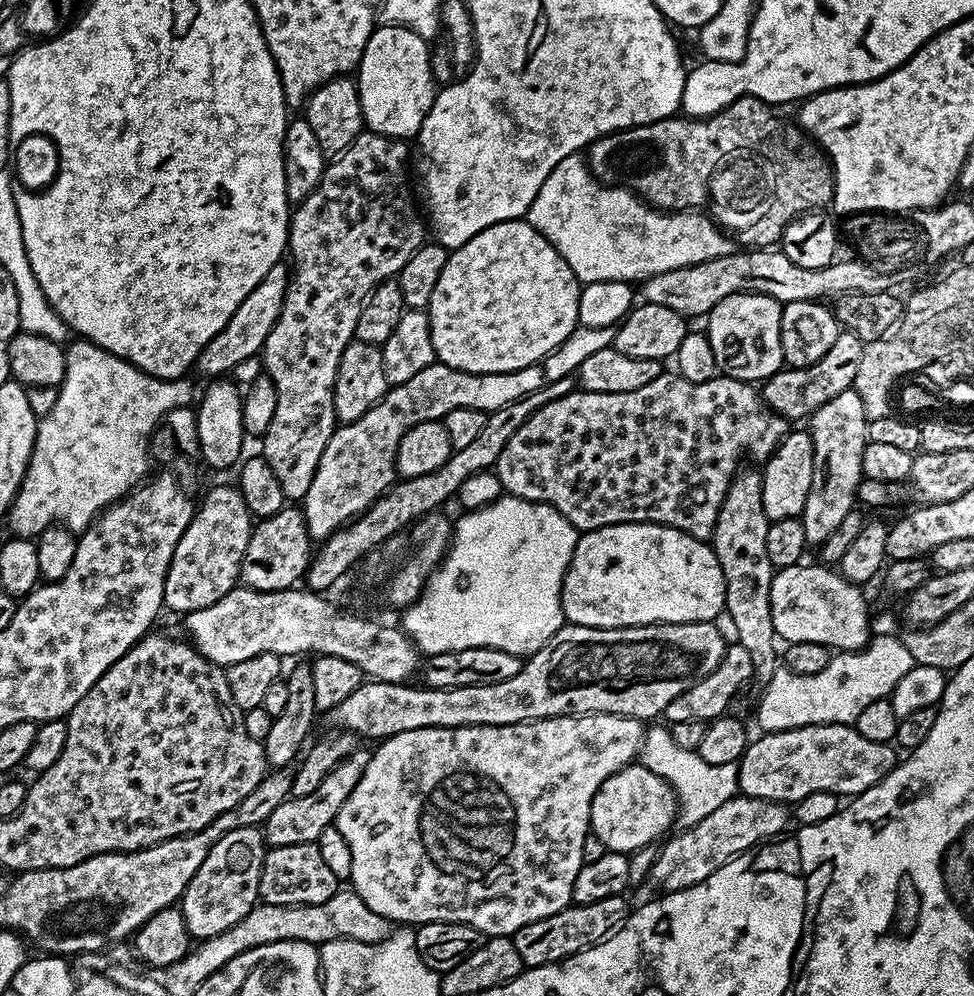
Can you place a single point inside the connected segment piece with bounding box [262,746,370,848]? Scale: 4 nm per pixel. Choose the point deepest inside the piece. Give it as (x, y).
(300, 820)

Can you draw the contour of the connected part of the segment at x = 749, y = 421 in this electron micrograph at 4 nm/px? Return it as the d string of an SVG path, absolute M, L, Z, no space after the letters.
M661 374L658 378L654 378L654 382L649 382L638 390L630 390L622 394L594 394L574 390L554 402L546 402L546 406L539 408L525 424L518 426L514 438L506 442L506 450L498 454L494 473L500 480L501 489L507 495L530 500L534 504L548 504L554 510L558 510L558 514L565 516L580 534L615 524L664 524L668 528L677 528L690 534L695 540L711 541L712 527L716 525L718 510L730 490L733 478L741 467L740 459L743 458L744 452L748 456L753 456L757 462L767 460L788 435L790 424L765 404L763 395L758 391L755 383L735 380L732 376L723 374L717 374L715 378L706 382L690 382L682 375L671 375Z

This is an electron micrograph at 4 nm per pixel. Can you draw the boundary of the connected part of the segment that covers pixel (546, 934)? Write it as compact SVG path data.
M615 896L602 898L602 902L572 904L558 910L558 914L550 914L550 918L542 918L538 922L530 922L530 926L522 926L522 930L516 932L512 941L514 946L518 946L518 954L527 967L553 964L607 940L628 917L630 904L626 901L624 896Z

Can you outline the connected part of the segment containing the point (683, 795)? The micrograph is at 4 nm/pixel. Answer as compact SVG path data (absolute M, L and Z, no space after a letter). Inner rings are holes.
M667 727L647 729L644 742L640 745L639 763L645 764L654 774L658 774L665 784L672 787L678 805L678 820L681 825L691 826L702 822L708 814L714 814L722 802L737 795L738 767L736 764L726 766L710 766L710 762L702 762L699 751L683 749L678 746Z

